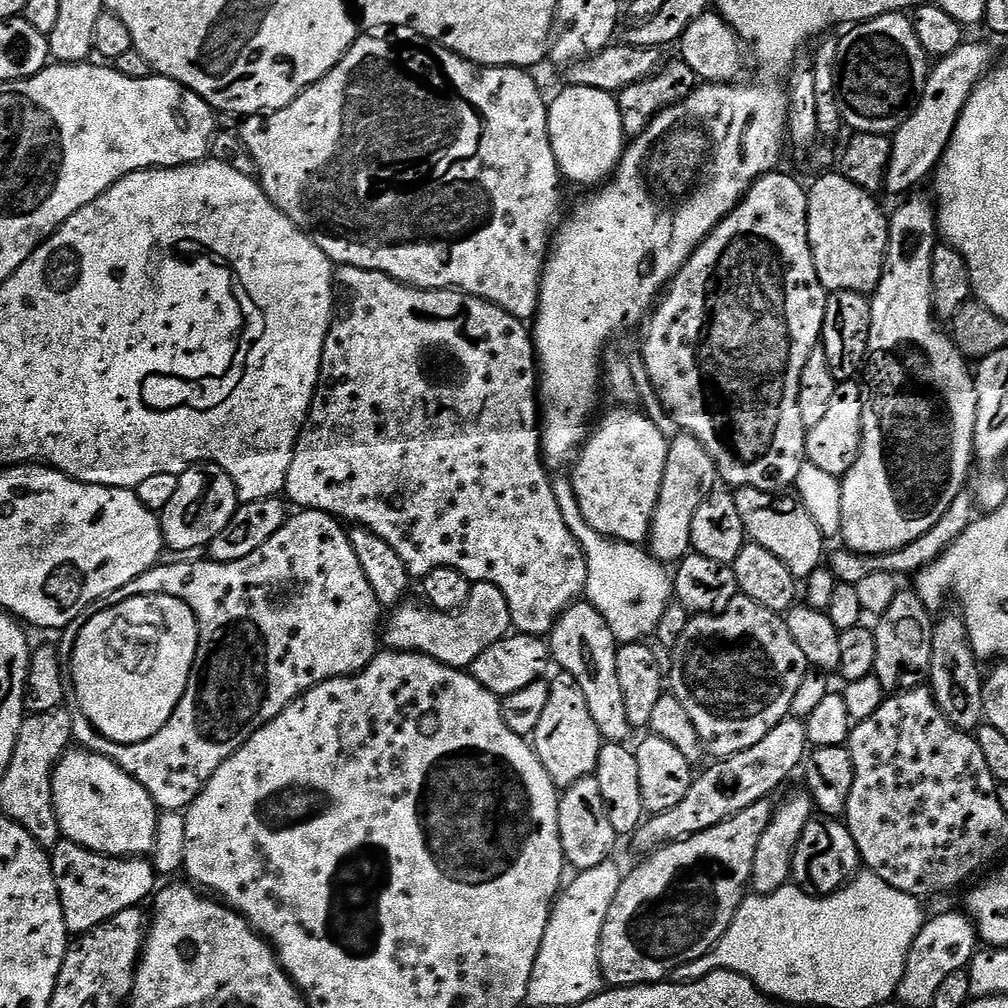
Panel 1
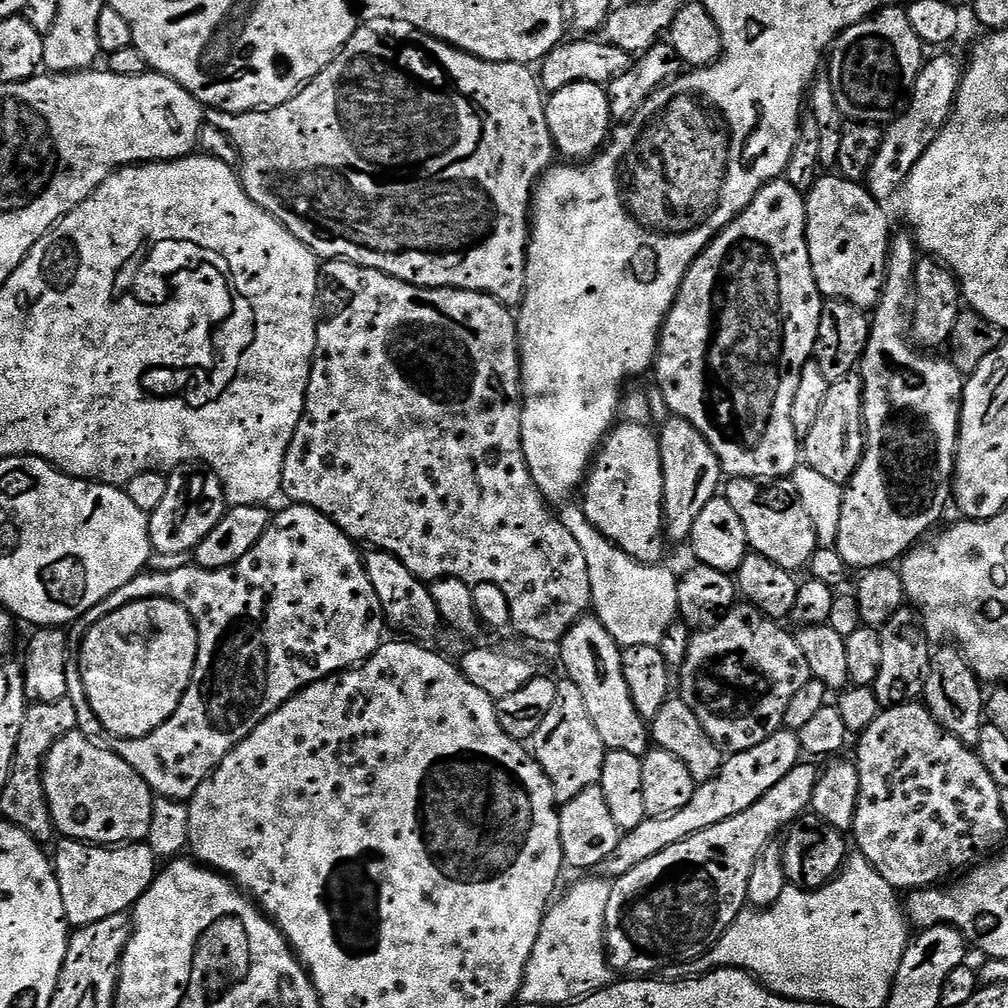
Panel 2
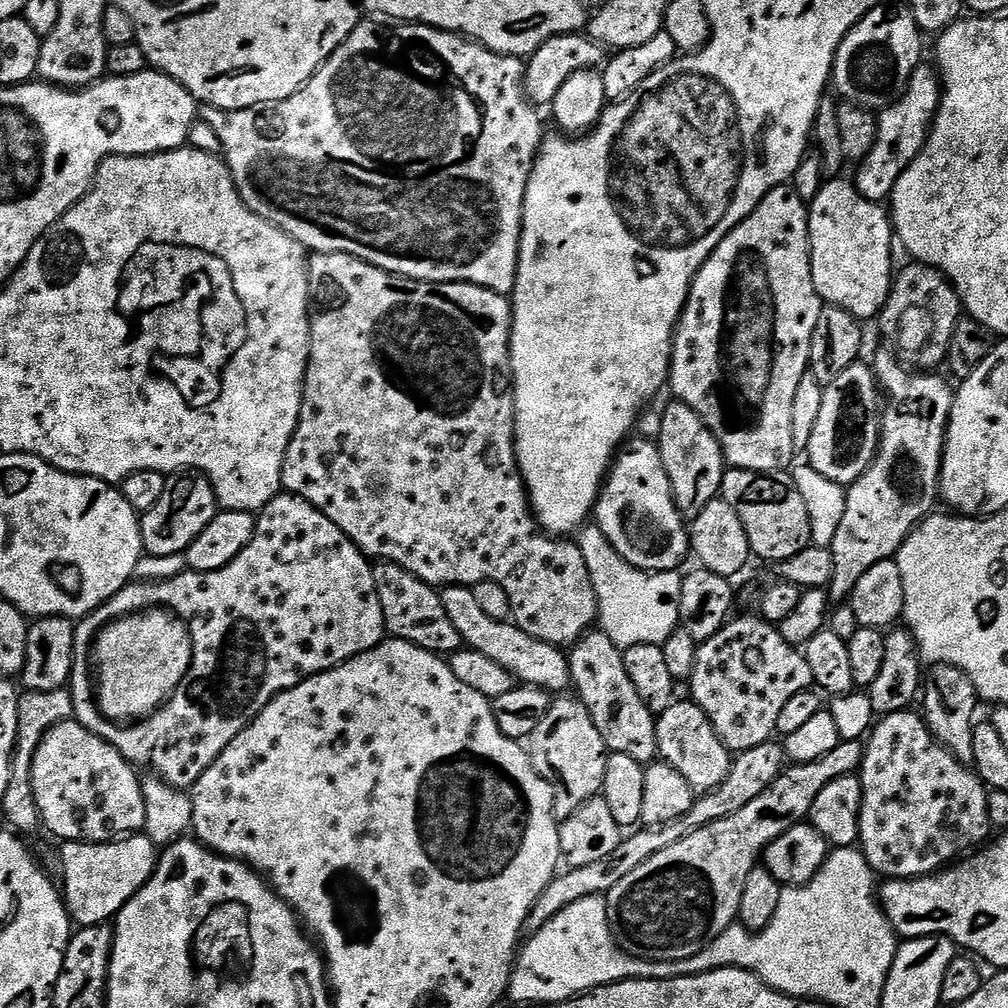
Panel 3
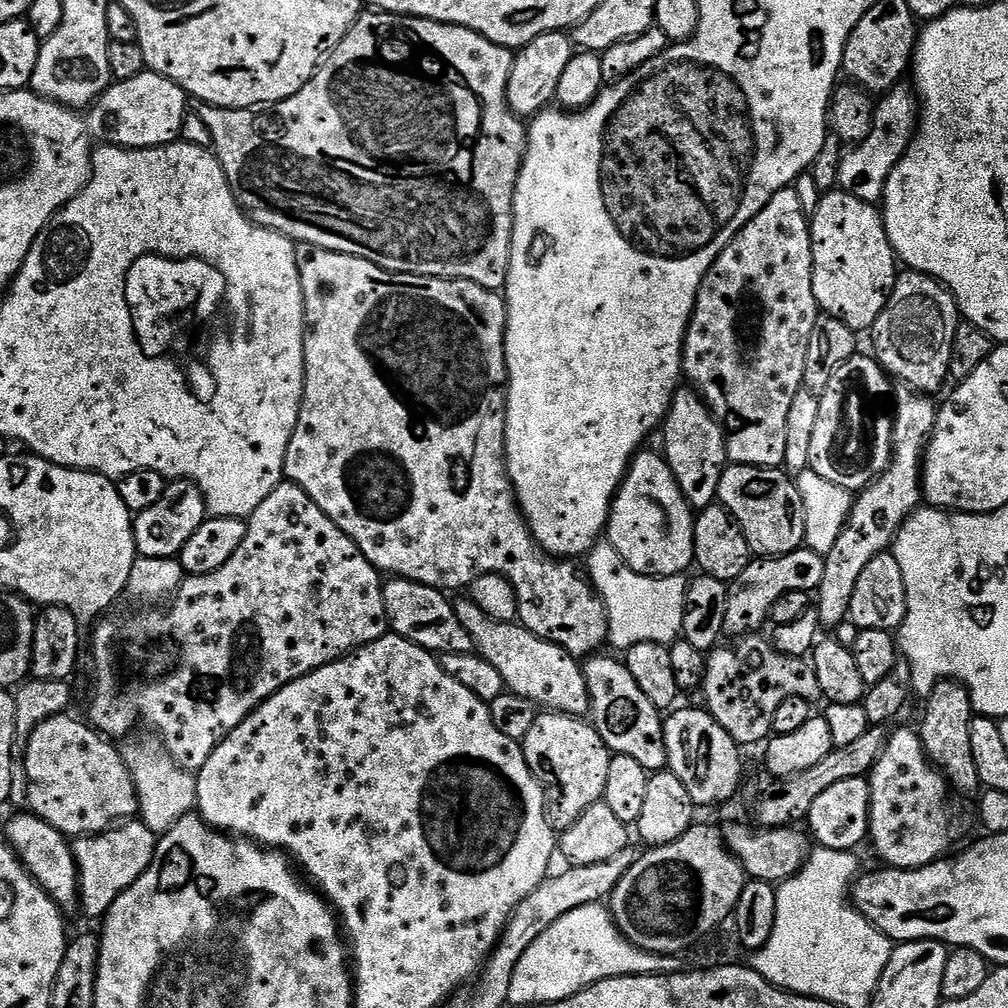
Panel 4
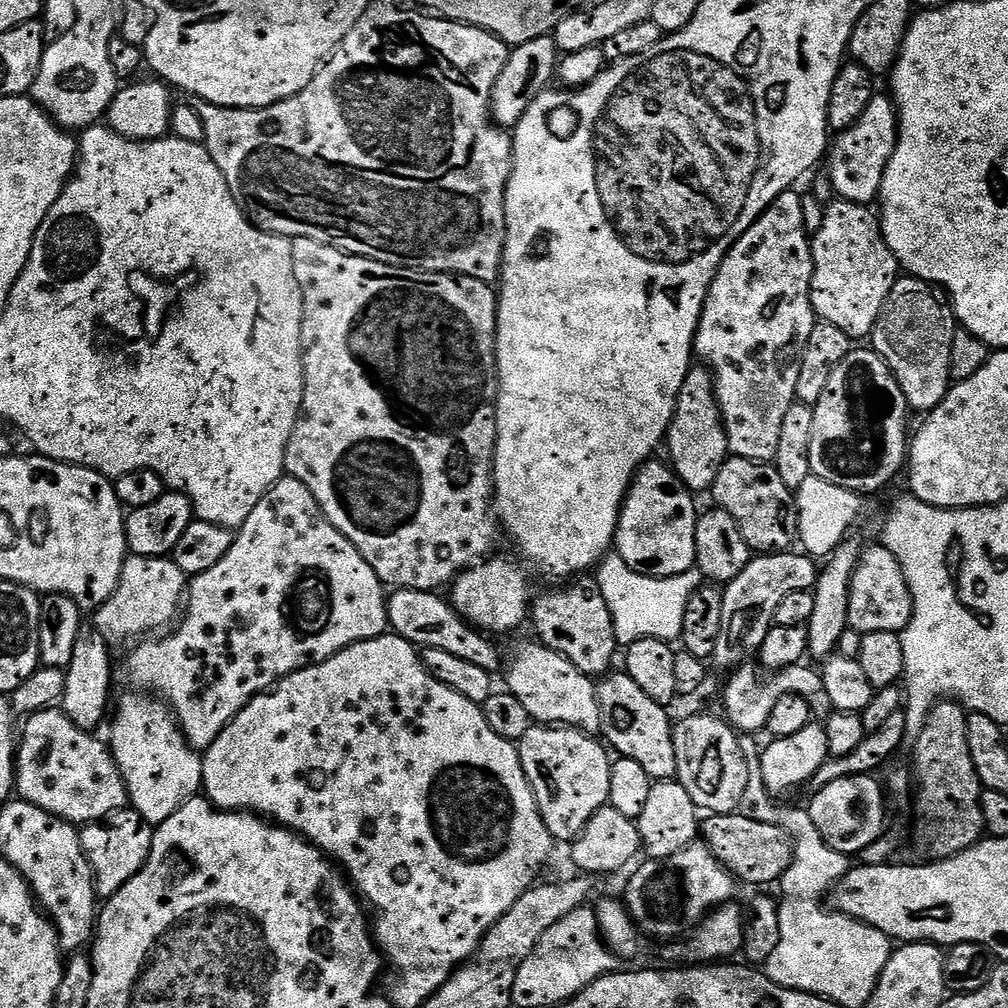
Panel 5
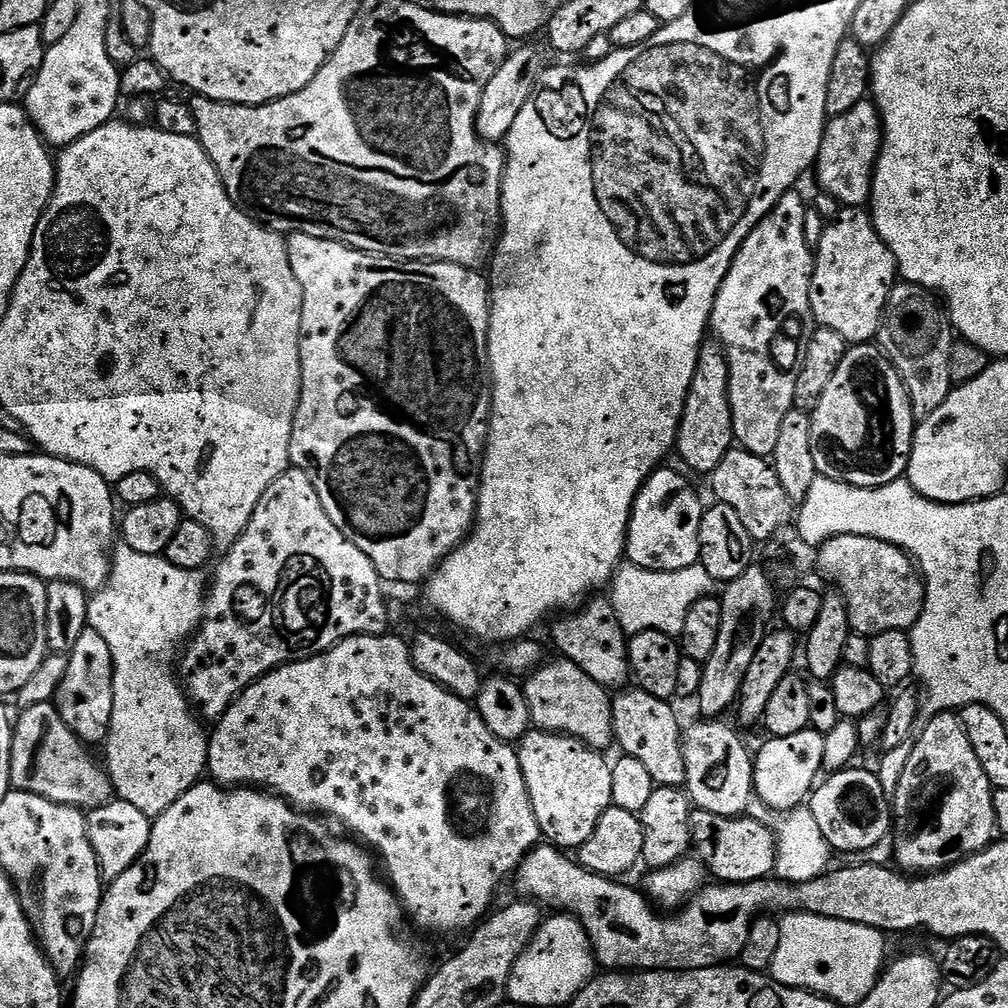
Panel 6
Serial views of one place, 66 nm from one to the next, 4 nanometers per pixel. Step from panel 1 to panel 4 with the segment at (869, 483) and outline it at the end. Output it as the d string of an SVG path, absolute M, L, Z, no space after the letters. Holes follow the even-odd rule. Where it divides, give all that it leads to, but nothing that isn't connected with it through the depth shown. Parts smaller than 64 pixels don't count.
M928 394L907 395L897 395L894 400L891 464L855 497L848 521L838 534L838 542L834 542L834 546L824 557L826 571L822 574L820 587L814 592L814 611L820 615L820 623L825 629L835 629L837 624L848 619L854 586L858 586L862 570L866 570L866 566L870 566L870 562L874 562L878 554L891 549L896 533L905 520L921 507L924 449L932 437L938 404Z

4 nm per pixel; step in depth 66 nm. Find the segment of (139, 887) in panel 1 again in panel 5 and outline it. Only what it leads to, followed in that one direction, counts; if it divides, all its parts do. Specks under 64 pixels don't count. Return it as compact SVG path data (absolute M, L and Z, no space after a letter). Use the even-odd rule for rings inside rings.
M121 810L106 818L85 824L79 829L82 850L92 868L92 881L96 883L97 897L107 898L118 894L138 870L147 862L152 845L153 825L145 822L137 812Z

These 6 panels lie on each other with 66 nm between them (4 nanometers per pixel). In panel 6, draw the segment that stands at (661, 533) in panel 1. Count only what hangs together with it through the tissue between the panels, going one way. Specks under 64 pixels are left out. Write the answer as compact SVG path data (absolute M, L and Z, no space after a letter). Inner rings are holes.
M708 338L700 345L698 366L694 366L694 378L686 394L675 451L682 462L686 462L689 473L711 474L733 448L735 439L734 418L730 410L730 366L724 357L724 349L715 339Z

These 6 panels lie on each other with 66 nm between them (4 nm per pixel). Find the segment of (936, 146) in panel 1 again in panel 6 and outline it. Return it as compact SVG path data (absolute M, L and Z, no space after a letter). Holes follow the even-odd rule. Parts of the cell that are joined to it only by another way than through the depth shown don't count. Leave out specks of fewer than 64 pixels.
M871 99L858 102L846 114L831 117L824 126L822 146L814 165L819 191L830 194L843 207L863 209L872 199L872 171L883 142L884 123Z

